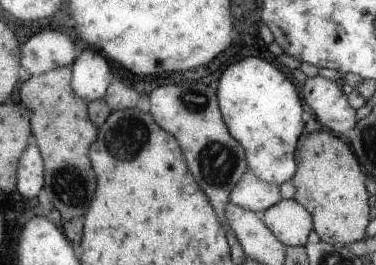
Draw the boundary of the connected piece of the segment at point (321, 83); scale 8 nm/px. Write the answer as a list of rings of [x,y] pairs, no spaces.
[[[321,75],[308,77],[303,84],[303,97],[315,118],[324,128],[342,134],[356,124],[356,112],[342,87]]]

